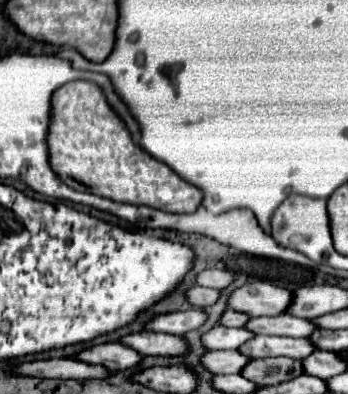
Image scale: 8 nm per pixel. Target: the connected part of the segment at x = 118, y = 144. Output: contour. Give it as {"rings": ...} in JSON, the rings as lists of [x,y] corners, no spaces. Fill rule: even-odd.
{"rings":[[[90,80],[68,82],[54,92],[48,148],[50,164],[64,182],[72,178],[74,184],[86,184],[98,196],[156,210],[162,208],[164,212],[194,212],[202,206],[202,190],[134,144],[132,134],[108,104],[102,88]]]}

